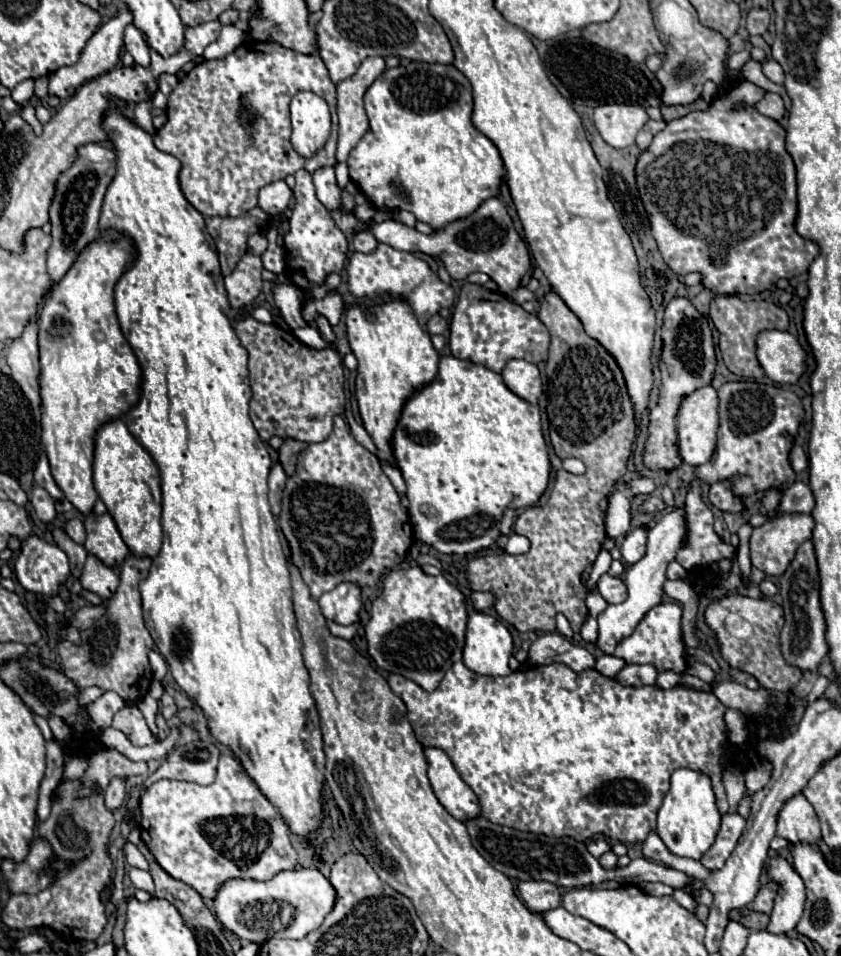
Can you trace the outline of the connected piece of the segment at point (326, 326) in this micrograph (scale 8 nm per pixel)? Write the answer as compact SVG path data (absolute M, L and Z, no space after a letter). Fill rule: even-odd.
M318 317L316 323L318 323L320 335L326 339L326 343L328 343L328 345L334 345L334 333L332 333L332 327L330 327L330 323L326 321L326 317Z

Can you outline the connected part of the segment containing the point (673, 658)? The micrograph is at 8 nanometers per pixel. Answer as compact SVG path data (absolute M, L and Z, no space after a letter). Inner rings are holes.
M678 603L656 605L654 609L650 609L644 615L644 619L634 629L634 633L616 645L614 655L624 659L626 663L650 663L656 667L658 673L674 671L674 673L682 675L682 671L686 669L686 659L684 659L684 641L682 641L682 631L680 631L680 617L682 617L682 607Z

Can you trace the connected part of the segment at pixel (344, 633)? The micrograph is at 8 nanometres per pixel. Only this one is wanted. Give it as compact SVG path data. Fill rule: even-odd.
M328 621L328 629L332 631L332 635L336 635L336 637L342 637L342 639L352 639L354 637L354 633L358 631L358 623L352 623L352 625L338 625L336 621Z

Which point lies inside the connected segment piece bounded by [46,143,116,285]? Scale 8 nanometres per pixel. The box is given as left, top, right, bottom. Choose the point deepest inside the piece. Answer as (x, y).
(75, 209)

